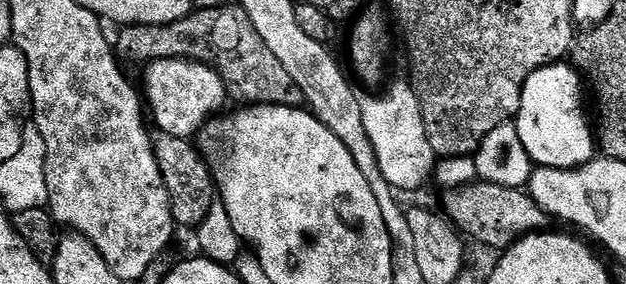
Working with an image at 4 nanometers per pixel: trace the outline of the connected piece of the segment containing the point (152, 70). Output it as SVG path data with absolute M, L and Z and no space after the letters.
M168 58L150 61L144 69L143 97L147 102L152 124L154 121L157 124L156 128L169 137L196 138L203 126L226 108L224 107L226 78L209 65L197 61Z

